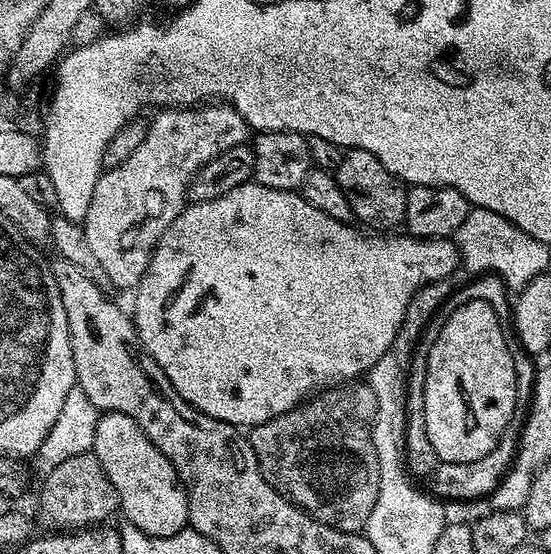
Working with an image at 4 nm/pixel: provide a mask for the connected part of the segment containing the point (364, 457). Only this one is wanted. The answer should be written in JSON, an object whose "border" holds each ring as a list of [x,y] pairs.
{"border":[[[348,382],[322,389],[285,414],[264,424],[254,425],[250,429],[249,439],[257,458],[257,466],[273,490],[330,528],[336,528],[338,532],[359,534],[366,529],[369,514],[373,514],[379,489],[377,450],[373,450],[371,433],[374,421],[375,399],[370,383]]]}

